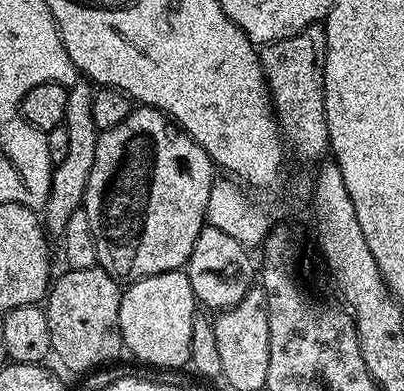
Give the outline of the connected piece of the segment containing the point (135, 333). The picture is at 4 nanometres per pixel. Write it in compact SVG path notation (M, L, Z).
M184 269L141 278L124 287L119 304L119 328L124 349L149 366L185 366L191 352L191 328L199 303Z

